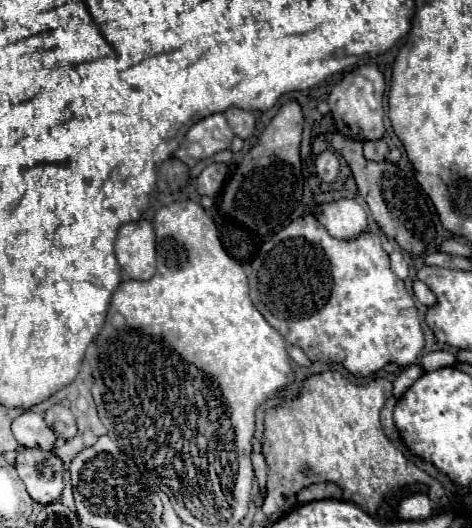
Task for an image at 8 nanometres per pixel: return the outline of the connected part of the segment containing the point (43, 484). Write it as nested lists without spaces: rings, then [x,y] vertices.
[[[24,447],[18,451],[16,471],[34,501],[48,505],[60,497],[64,469],[54,453]]]

